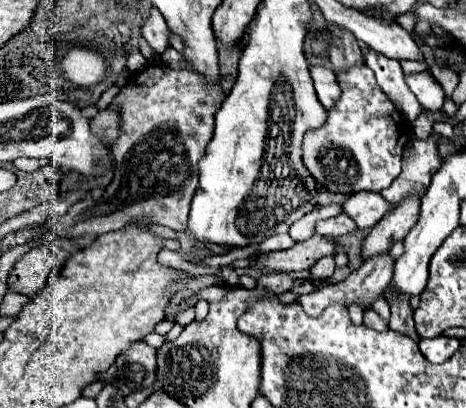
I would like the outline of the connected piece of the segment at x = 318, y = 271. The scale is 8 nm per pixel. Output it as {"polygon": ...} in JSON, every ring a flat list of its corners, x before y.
{"polygon":[[323,257,315,263,315,267,309,269,311,273,311,283,313,287,317,289,317,283,323,281,323,279,329,279,333,275,333,269,335,269,335,263,333,263,333,257]]}

